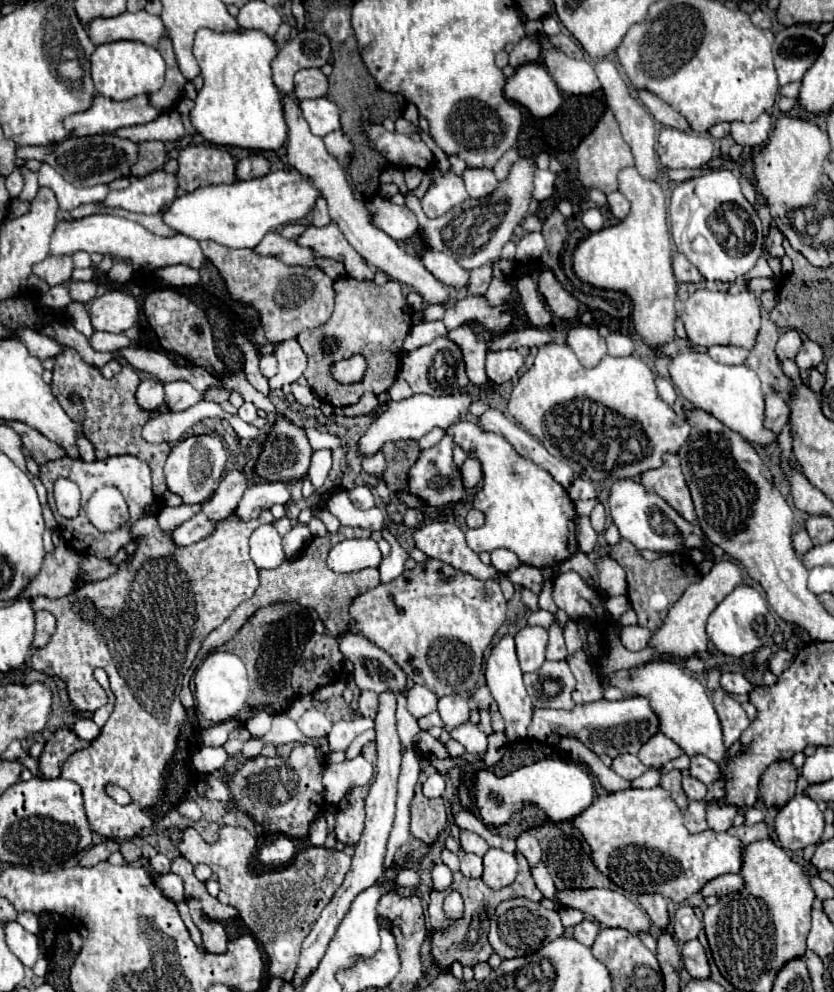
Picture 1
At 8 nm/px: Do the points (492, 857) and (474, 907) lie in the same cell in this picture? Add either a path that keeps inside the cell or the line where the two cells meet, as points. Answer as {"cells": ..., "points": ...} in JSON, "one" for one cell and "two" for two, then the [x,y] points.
{"cells":"two","points":[[480,878],[483,879],[483,882],[489,888],[495,890],[500,890],[512,884],[518,874],[516,855]]}

